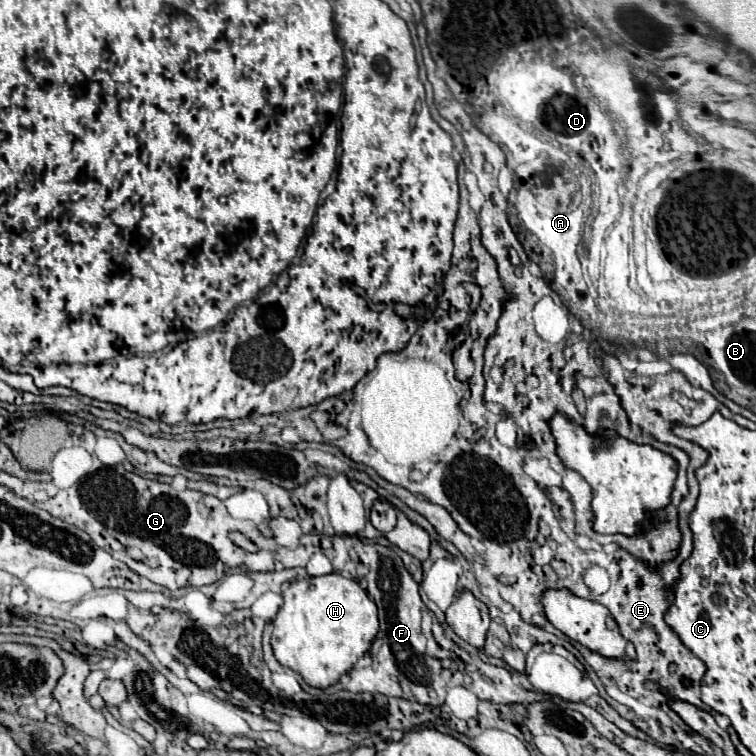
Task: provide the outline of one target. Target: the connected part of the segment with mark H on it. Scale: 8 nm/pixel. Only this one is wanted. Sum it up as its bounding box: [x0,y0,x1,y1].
[272,573,378,689]

